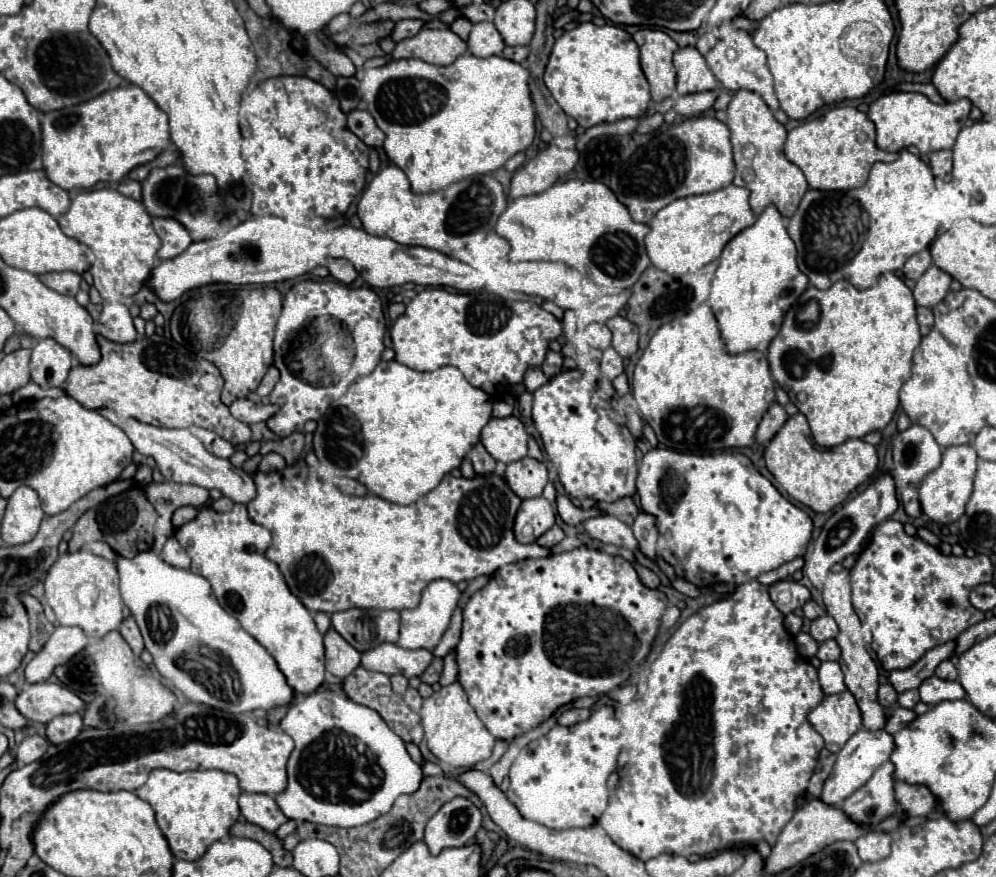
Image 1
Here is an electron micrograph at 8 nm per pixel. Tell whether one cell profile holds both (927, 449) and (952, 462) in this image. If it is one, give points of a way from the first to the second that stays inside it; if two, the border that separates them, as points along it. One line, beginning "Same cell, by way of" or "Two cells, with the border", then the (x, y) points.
Two cells, with the border (918, 486), (925, 478), (925, 475), (928, 475), (942, 463), (943, 449)

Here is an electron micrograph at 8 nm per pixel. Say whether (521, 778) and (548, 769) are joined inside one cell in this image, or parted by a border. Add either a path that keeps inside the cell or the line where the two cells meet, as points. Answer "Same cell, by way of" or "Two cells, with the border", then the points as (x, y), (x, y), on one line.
Same cell, by way of (544, 757)

